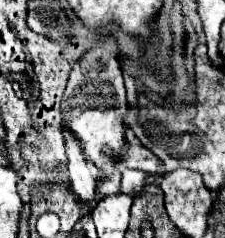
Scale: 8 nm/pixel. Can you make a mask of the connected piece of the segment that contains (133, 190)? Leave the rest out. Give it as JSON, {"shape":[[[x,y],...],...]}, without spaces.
{"shape":[[[125,169],[121,177],[121,191],[127,195],[139,195],[147,187],[147,175],[137,169]]]}

